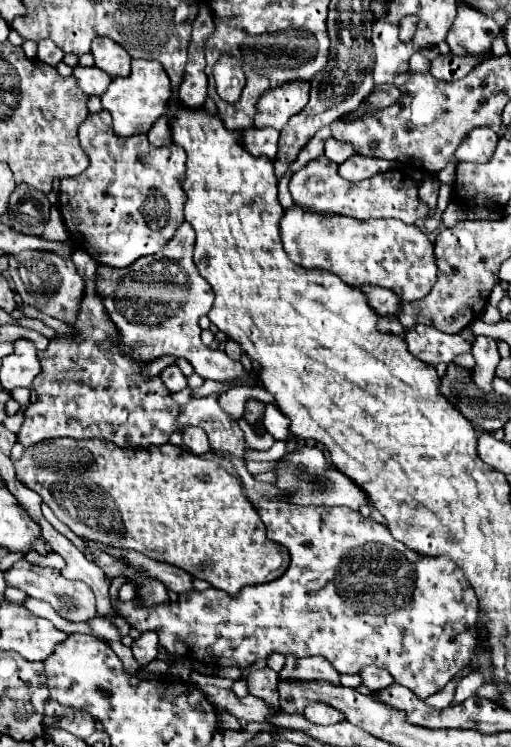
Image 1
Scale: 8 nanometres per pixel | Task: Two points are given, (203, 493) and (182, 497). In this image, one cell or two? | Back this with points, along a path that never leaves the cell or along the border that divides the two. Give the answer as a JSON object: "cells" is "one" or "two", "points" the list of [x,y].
{"cells":"one","points":[[194,493]]}

